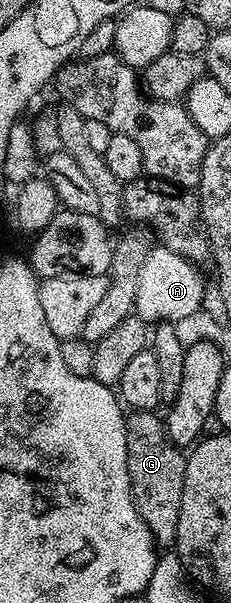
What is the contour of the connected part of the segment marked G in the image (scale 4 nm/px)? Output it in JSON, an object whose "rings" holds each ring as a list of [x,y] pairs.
{"rings":[[[136,410],[126,415],[127,419],[127,467],[131,481],[131,495],[141,520],[149,528],[156,543],[163,548],[174,547],[177,536],[177,520],[181,516],[181,492],[185,492],[185,468],[187,454],[176,446],[167,435],[167,423],[154,410]]]}

